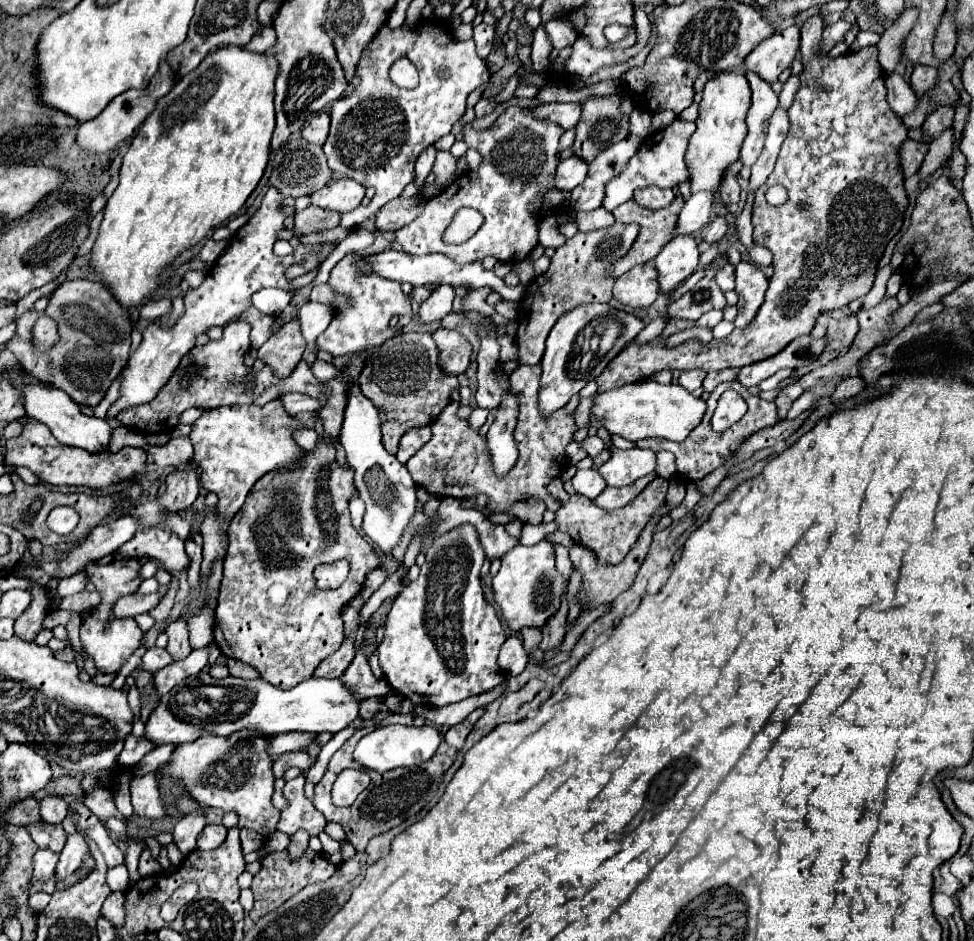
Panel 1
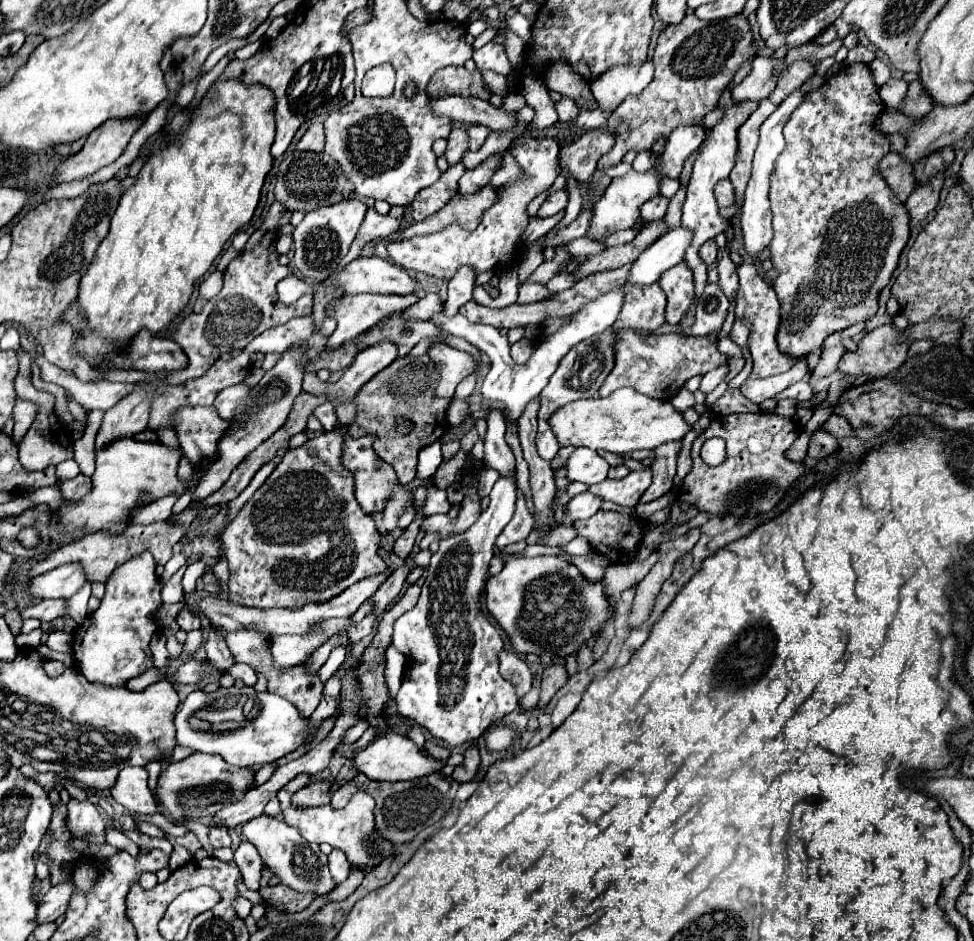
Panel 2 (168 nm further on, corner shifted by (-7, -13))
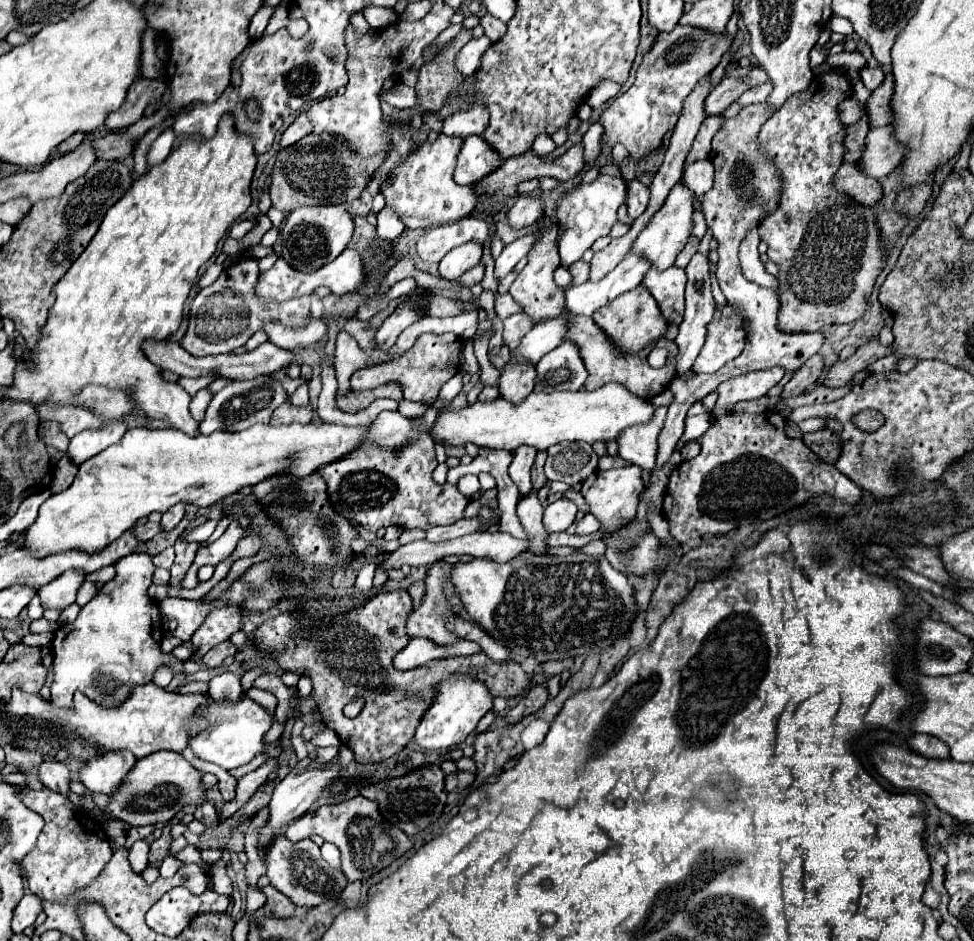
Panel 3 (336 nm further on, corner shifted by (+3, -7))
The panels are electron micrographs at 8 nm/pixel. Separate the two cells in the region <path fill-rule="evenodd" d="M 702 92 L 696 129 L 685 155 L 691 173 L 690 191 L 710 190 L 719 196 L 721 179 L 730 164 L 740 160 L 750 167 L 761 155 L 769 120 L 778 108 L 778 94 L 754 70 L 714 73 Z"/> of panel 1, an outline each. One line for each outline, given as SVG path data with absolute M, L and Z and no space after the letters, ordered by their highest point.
M743 70L721 71L712 74L702 90L696 129L689 140L685 155L691 173L690 191L710 190L719 196L721 179L730 164L739 160L741 146L747 136L747 113L752 104L752 93Z
M743 70L752 93L752 104L747 113L747 136L743 141L740 162L753 166L761 155L766 140L769 120L778 108L778 94L775 94L771 84L758 76L754 70Z

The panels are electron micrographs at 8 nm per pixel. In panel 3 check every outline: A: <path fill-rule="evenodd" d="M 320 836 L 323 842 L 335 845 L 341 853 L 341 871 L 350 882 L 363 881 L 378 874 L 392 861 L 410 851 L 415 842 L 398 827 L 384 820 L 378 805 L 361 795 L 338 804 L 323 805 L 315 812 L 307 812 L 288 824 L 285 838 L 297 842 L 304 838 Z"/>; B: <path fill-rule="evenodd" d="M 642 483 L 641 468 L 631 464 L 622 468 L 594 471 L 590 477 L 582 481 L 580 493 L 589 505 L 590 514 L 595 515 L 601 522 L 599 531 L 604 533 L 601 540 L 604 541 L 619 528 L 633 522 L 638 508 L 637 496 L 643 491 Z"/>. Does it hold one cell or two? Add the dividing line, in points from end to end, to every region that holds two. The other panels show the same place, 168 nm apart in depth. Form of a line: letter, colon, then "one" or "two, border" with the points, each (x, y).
A: one
B: one

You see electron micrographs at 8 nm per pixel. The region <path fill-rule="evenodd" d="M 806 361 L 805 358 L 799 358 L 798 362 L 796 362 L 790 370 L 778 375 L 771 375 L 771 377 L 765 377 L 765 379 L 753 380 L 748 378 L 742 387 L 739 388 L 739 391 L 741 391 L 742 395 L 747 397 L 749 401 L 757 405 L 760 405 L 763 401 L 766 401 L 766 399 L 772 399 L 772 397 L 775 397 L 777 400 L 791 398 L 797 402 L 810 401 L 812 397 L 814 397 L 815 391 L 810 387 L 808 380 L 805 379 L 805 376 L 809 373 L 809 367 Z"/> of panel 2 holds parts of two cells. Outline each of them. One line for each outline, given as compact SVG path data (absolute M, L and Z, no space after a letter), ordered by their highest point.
M799 358L798 362L791 367L790 370L778 375L771 375L765 379L747 379L739 388L742 395L747 397L752 403L760 405L766 399L776 397L778 393L790 387L797 381L805 380L805 376L809 373L809 367L805 358Z
M805 379L790 385L790 387L784 389L781 393L778 393L775 398L777 400L786 400L791 398L793 400L795 399L797 402L806 402L810 401L814 395L814 389L810 387L810 383Z

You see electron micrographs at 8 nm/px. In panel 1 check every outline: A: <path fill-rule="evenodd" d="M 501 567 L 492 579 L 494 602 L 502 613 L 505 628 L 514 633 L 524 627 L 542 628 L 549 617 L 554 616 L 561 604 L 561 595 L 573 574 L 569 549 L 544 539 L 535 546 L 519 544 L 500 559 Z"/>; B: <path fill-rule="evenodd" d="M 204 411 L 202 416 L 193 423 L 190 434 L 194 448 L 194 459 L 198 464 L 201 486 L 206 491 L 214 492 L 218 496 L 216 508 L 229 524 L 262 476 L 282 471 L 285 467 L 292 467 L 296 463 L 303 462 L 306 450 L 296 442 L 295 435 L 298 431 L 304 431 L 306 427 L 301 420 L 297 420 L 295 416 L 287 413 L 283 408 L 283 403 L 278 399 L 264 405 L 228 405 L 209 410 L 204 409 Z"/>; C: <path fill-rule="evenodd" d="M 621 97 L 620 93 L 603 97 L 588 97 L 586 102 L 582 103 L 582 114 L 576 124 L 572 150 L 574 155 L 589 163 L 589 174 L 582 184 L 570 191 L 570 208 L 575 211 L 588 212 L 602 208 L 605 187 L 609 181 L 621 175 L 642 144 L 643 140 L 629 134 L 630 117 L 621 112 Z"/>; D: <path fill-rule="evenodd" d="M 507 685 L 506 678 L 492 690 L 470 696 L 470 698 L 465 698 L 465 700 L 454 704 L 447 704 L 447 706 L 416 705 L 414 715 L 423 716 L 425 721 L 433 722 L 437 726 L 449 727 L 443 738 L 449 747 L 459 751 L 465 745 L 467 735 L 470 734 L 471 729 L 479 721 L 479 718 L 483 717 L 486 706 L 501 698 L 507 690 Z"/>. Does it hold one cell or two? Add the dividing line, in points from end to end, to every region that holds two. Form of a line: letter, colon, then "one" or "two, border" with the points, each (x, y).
A: two, border (554, 544), (555, 568), (567, 581)
B: one
C: two, border (630, 135), (612, 143), (588, 162)
D: two, border (485, 707), (480, 706), (473, 709), (461, 721), (449, 727)

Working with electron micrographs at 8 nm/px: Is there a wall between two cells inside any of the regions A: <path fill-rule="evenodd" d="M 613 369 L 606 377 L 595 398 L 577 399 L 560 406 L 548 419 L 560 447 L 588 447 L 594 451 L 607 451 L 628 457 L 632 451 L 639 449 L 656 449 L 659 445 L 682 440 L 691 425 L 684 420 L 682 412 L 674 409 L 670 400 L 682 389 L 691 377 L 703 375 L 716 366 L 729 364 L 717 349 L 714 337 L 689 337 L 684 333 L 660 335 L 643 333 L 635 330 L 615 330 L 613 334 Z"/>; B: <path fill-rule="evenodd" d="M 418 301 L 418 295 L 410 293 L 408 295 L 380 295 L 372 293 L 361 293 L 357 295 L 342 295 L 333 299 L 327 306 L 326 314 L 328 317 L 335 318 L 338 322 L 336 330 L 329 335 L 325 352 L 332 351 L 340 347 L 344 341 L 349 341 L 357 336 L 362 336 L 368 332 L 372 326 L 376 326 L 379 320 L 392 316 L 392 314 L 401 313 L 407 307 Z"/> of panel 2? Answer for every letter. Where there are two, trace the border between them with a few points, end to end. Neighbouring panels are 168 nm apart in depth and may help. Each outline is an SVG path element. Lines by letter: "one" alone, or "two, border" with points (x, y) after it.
A: two, border (597, 395), (603, 397), (621, 386), (631, 386), (643, 394), (669, 401)
B: one

